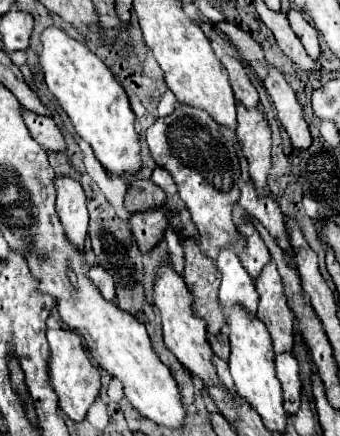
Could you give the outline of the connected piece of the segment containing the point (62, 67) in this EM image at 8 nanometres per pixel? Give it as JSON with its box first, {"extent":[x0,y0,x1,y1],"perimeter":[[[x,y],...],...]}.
{"extent":[38,26,140,176],"perimeter":[[[48,26],[40,36],[42,48],[38,52],[38,64],[44,72],[44,82],[62,110],[72,120],[78,136],[86,140],[106,172],[114,176],[132,176],[140,168],[140,144],[134,126],[134,112],[126,98],[124,88],[108,70],[108,66],[80,40],[68,32]]]}

